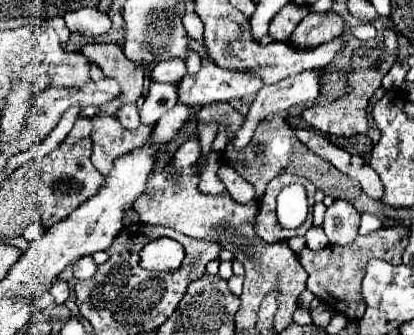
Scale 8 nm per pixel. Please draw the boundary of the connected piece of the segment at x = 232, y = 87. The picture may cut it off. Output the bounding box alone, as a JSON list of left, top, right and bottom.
[179,36,265,106]

